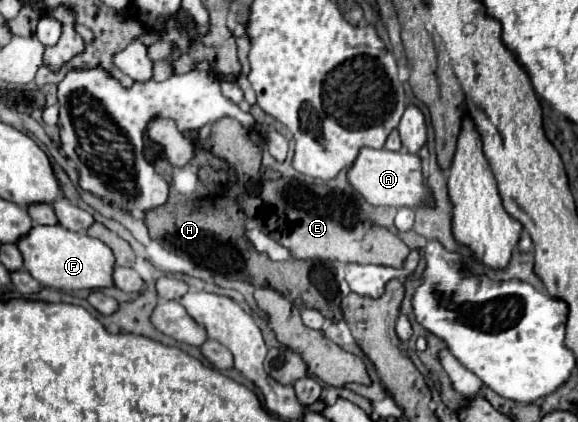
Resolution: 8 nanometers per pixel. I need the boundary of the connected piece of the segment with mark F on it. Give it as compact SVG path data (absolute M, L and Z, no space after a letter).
M33 226L33 230L19 240L19 250L25 260L25 270L43 286L55 290L99 290L111 288L115 256L107 244L83 232L71 232L63 226Z

